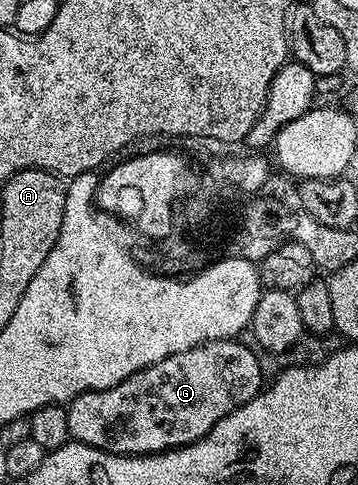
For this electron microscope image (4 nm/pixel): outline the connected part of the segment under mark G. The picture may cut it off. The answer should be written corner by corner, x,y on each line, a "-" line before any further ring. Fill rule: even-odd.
221,338
176,352
103,390
89,390
68,403
71,439
109,454
163,454
205,436
224,416
263,389
262,366
242,340

